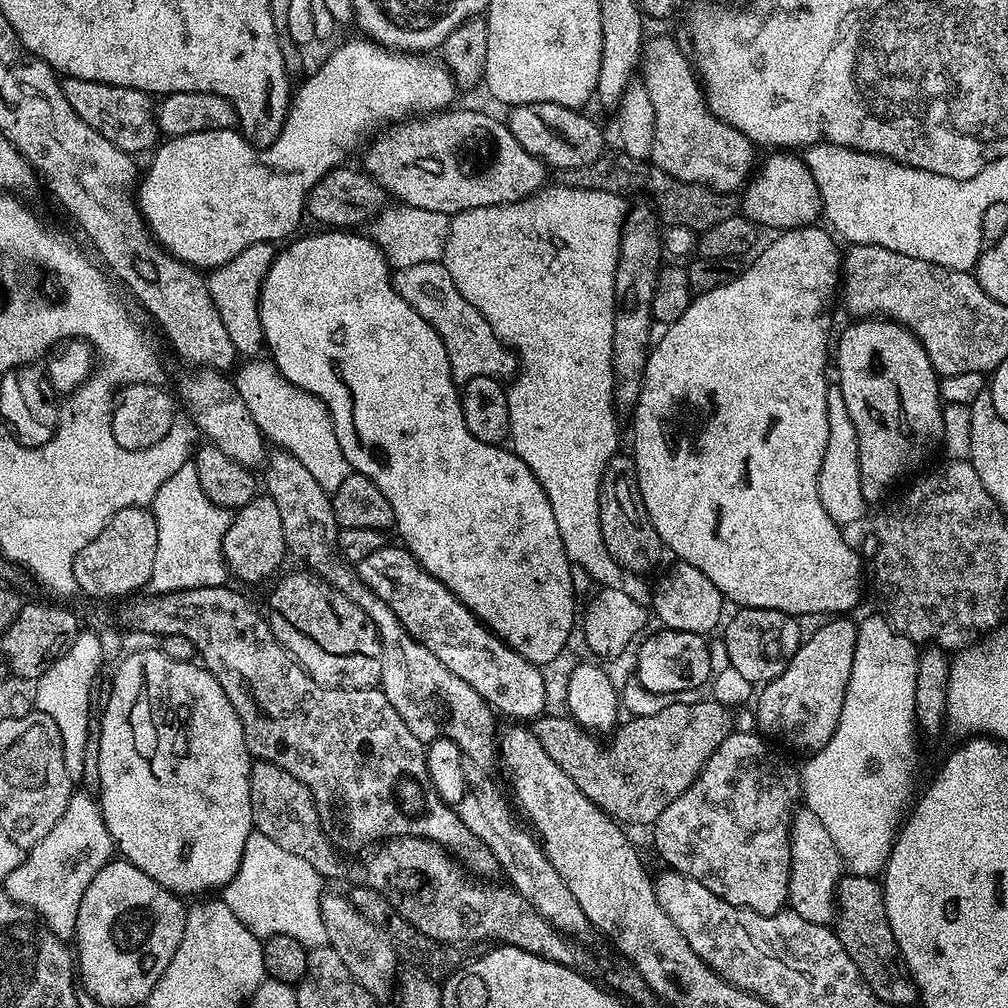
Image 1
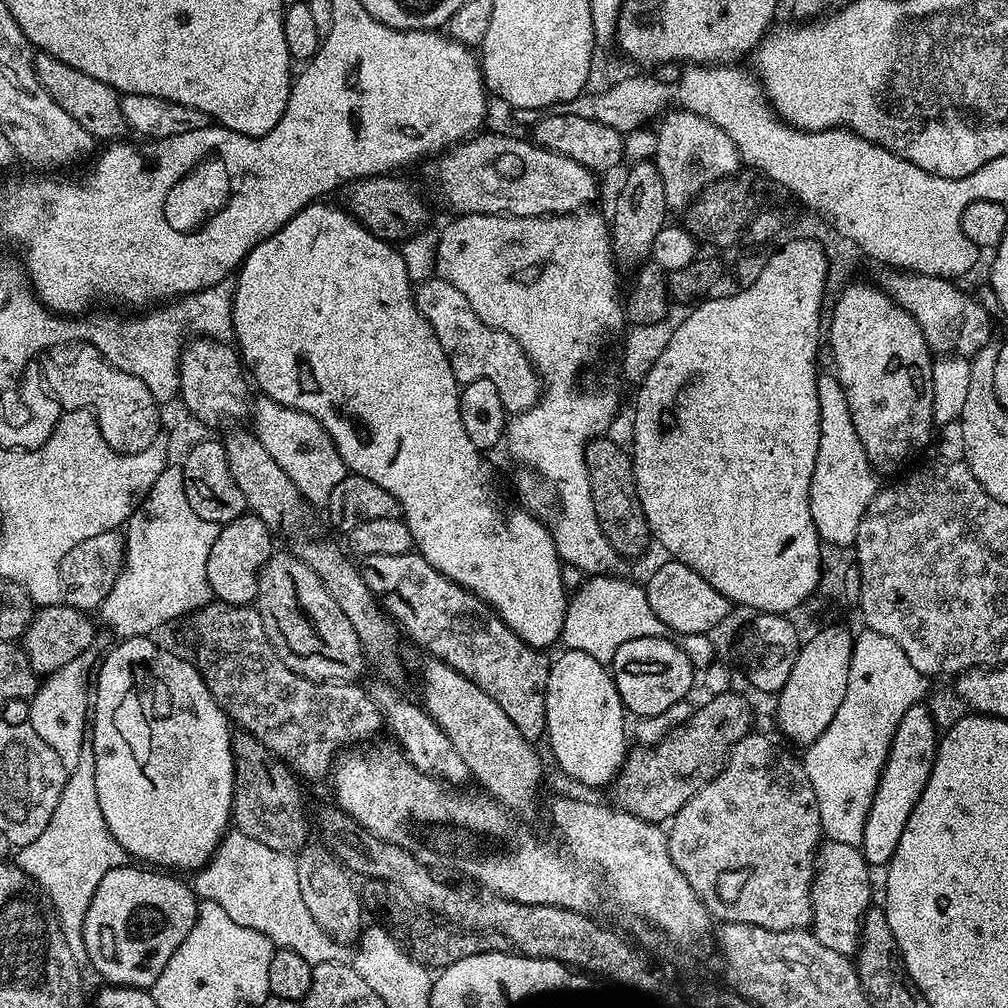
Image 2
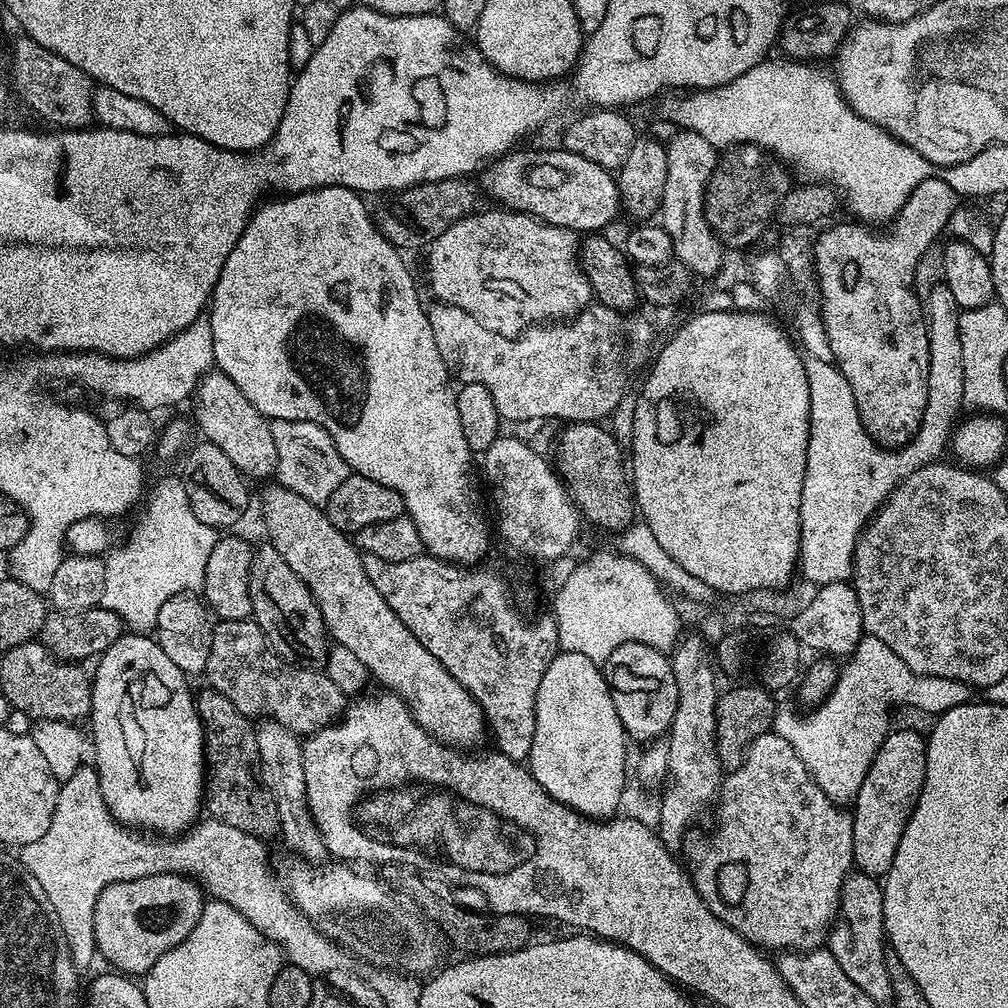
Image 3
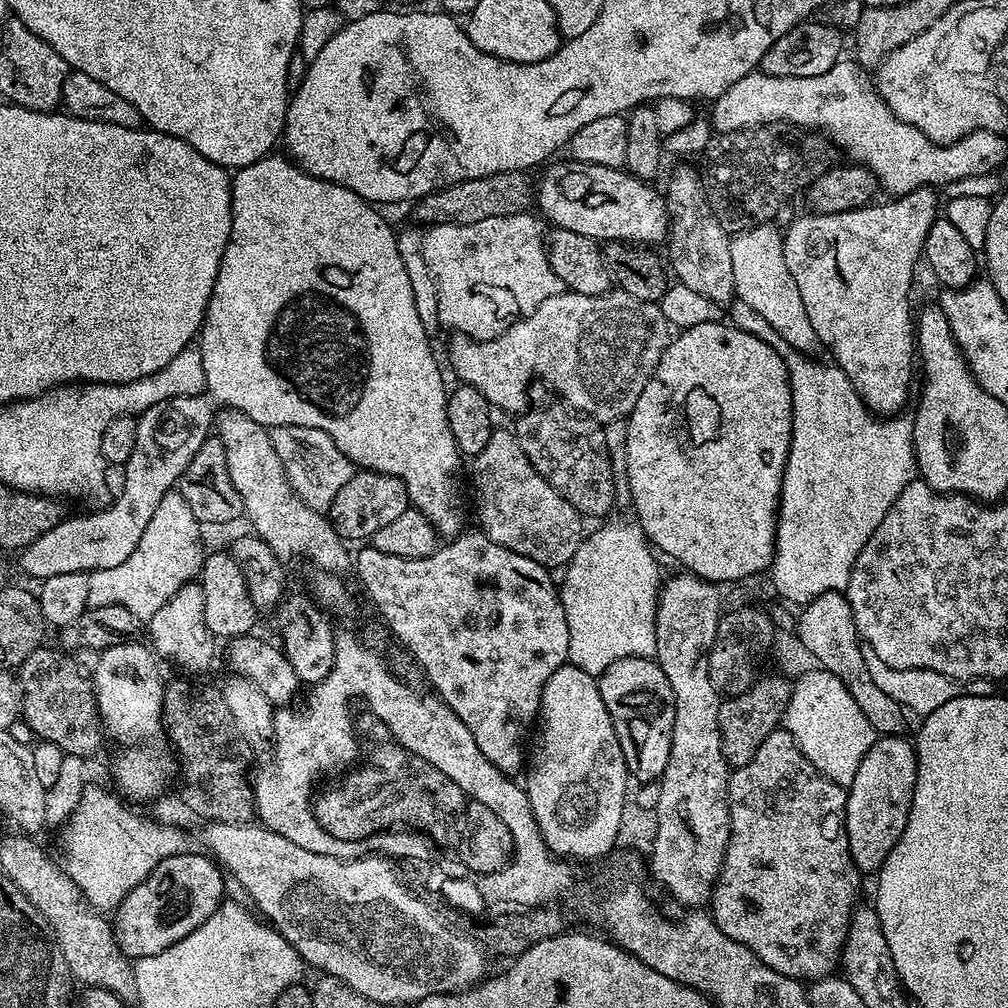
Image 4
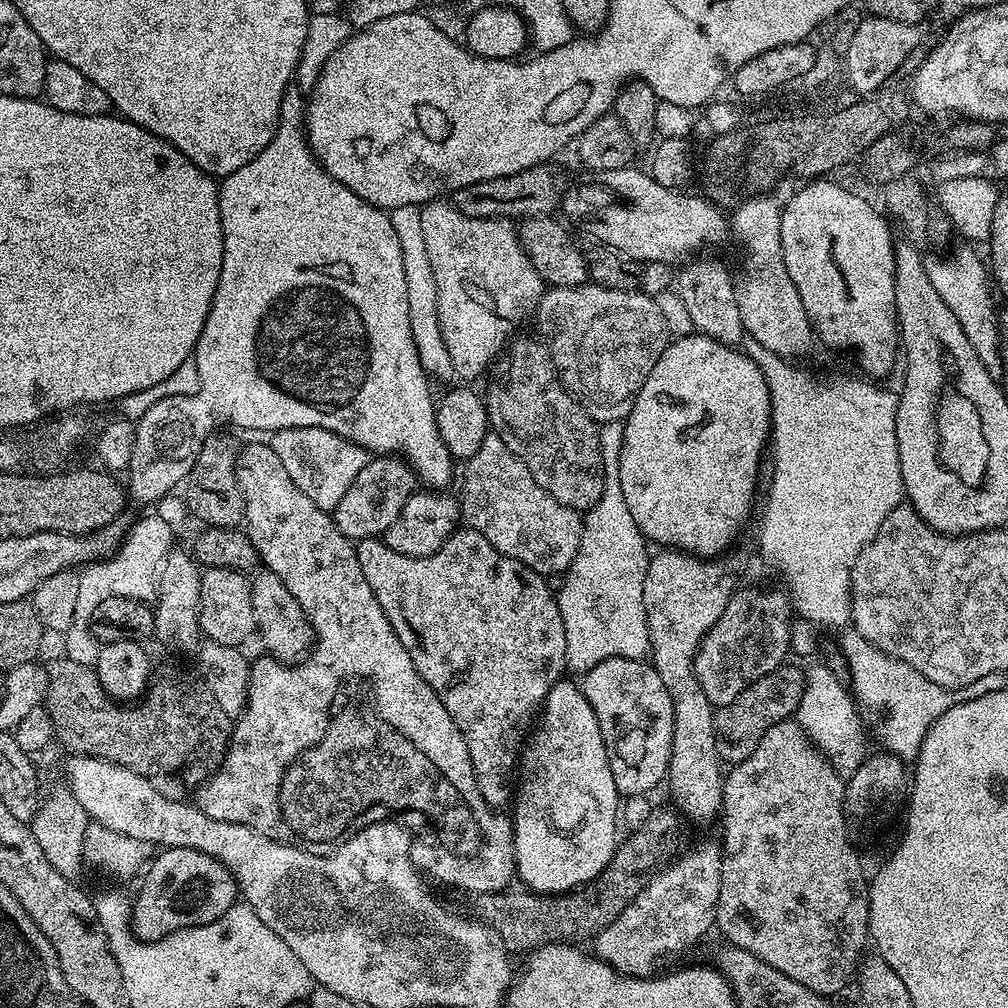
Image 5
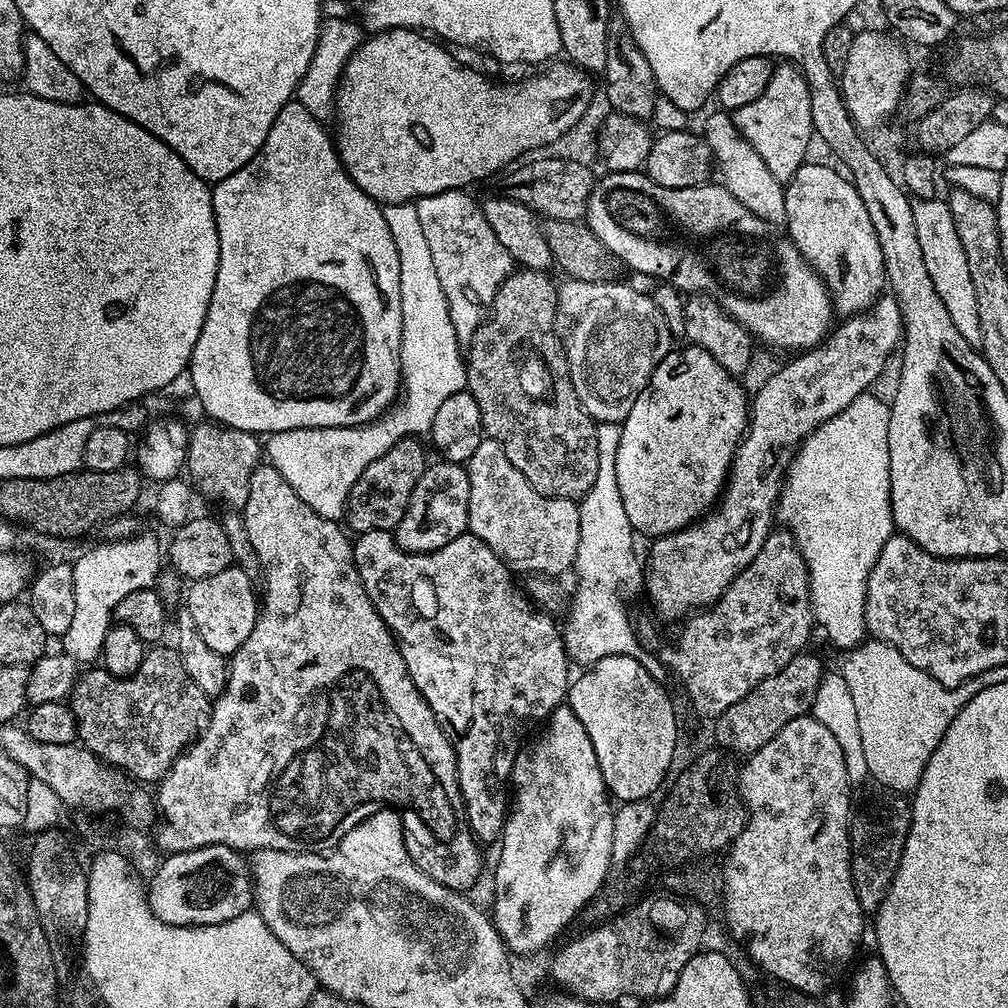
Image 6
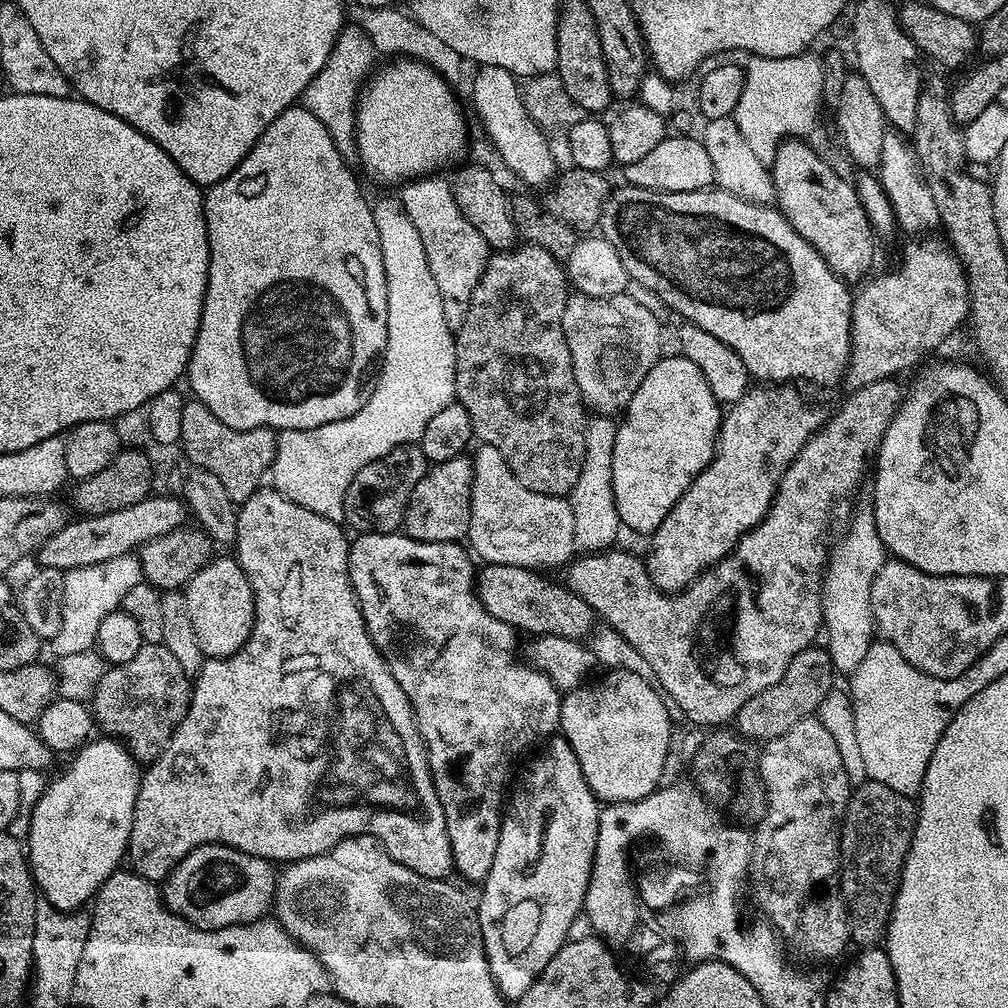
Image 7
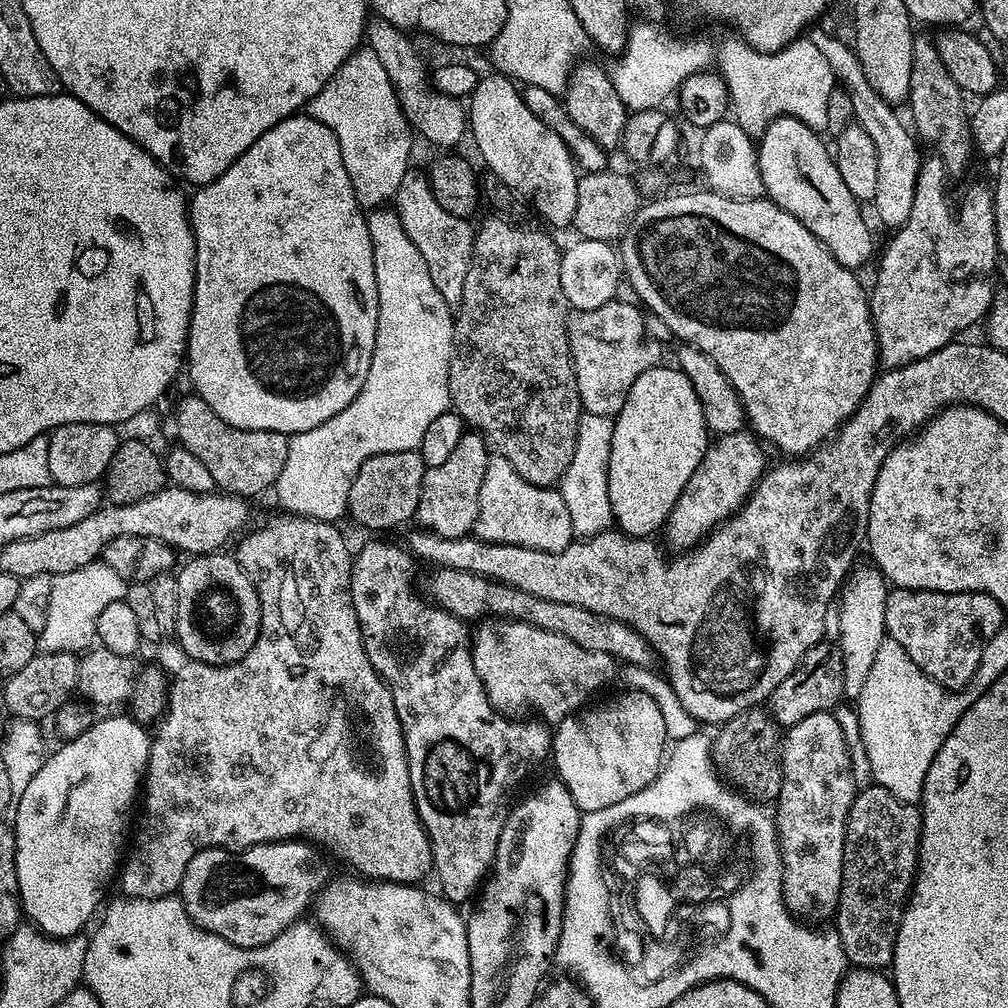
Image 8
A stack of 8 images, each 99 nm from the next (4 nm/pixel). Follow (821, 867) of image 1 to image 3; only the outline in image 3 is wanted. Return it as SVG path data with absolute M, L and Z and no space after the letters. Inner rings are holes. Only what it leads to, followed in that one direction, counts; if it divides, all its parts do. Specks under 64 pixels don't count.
M861 872L851 873L844 880L840 894L841 915L846 916L846 930L833 927L826 942L828 951L845 971L846 976L863 990L877 1005L884 1006L893 999L892 979L888 974L888 956L884 934L883 885L872 876Z

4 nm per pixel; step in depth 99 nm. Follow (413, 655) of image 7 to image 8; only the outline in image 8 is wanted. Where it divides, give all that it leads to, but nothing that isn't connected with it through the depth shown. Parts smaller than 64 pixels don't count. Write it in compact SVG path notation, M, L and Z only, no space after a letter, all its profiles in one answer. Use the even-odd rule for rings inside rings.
M372 539L376 540L370 541L360 553L357 551L352 561L354 614L360 623L366 654L394 698L394 710L404 731L404 755L408 758L412 800L432 846L434 876L444 887L444 899L460 906L463 900L471 901L485 883L496 860L498 838L513 803L512 791L539 760L549 759L552 732L549 725L539 719L532 718L529 724L523 724L520 721L523 719L509 718L493 708L478 678L478 670L474 670L469 625L444 608L423 608L412 589L418 567L412 553L401 545L400 549L396 544L383 544L380 541L383 539Z

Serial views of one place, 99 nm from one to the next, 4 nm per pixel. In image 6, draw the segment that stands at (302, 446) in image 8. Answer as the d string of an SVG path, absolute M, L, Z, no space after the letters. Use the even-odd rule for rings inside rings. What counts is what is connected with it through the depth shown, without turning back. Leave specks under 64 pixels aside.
M409 202L406 204L386 204L383 205L385 226L389 230L389 236L393 240L396 247L396 254L398 258L398 282L400 283L400 313L401 320L401 334L400 334L400 375L402 380L402 395L395 401L394 407L385 412L383 416L372 420L368 424L359 424L353 428L295 428L294 430L282 430L281 432L271 433L266 440L266 460L271 467L276 468L281 479L285 481L294 490L294 494L298 496L310 508L314 510L319 516L326 520L339 521L345 515L346 505L348 502L348 495L354 486L354 482L362 474L362 470L366 470L366 466L370 466L370 462L374 462L374 458L382 458L382 454L386 454L386 450L390 450L390 446L394 446L399 440L407 440L409 438L419 437L419 432L427 433L434 422L434 414L438 414L438 406L442 406L442 402L446 402L446 398L450 398L455 392L465 391L468 382L468 373L466 371L466 360L462 355L461 341L456 339L456 331L450 322L450 314L446 306L446 298L442 294L442 288L438 282L438 274L434 270L434 261L430 259L430 246L426 246L426 238L422 234L422 226L418 222L418 210L415 203Z

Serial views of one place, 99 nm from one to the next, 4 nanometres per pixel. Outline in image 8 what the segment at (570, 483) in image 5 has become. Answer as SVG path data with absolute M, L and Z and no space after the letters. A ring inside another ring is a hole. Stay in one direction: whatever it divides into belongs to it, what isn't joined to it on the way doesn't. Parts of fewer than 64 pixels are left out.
M492 214L489 220L484 220L475 229L476 241L472 247L472 265L466 274L466 286L462 290L462 302L458 305L458 311L454 316L452 330L452 361L448 371L448 385L450 386L450 398L452 408L471 431L478 432L480 437L487 442L489 449L495 455L506 458L526 482L530 482L539 488L550 488L559 485L560 479L566 474L566 466L574 459L574 446L578 442L578 426L582 409L580 395L578 394L578 382L572 365L572 355L568 345L568 318L570 305L566 294L562 292L561 275L559 273L561 249L556 249L556 244L544 232L536 228L523 228L511 219L500 214Z

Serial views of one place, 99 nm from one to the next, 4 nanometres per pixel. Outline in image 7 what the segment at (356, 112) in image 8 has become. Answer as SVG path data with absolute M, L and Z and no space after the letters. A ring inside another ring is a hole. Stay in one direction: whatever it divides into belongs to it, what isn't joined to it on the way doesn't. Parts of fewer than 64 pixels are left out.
M355 22L349 23L338 34L326 66L314 74L310 86L306 86L302 106L326 126L330 138L346 158L356 156L356 101L360 99L360 89L364 87L374 71L378 53L367 34Z

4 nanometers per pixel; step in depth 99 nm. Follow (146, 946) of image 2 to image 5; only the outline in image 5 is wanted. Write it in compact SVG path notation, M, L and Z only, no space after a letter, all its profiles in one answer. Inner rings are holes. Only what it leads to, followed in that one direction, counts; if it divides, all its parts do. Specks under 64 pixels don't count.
M166 848L159 854L161 856L157 860L155 857L147 865L146 871L143 873L144 881L141 882L140 889L136 892L136 900L134 896L131 901L132 932L140 940L161 940L164 936L169 936L171 932L206 926L210 922L222 918L222 914L226 914L226 910L230 910L230 906L237 903L236 879L218 858L193 848Z

